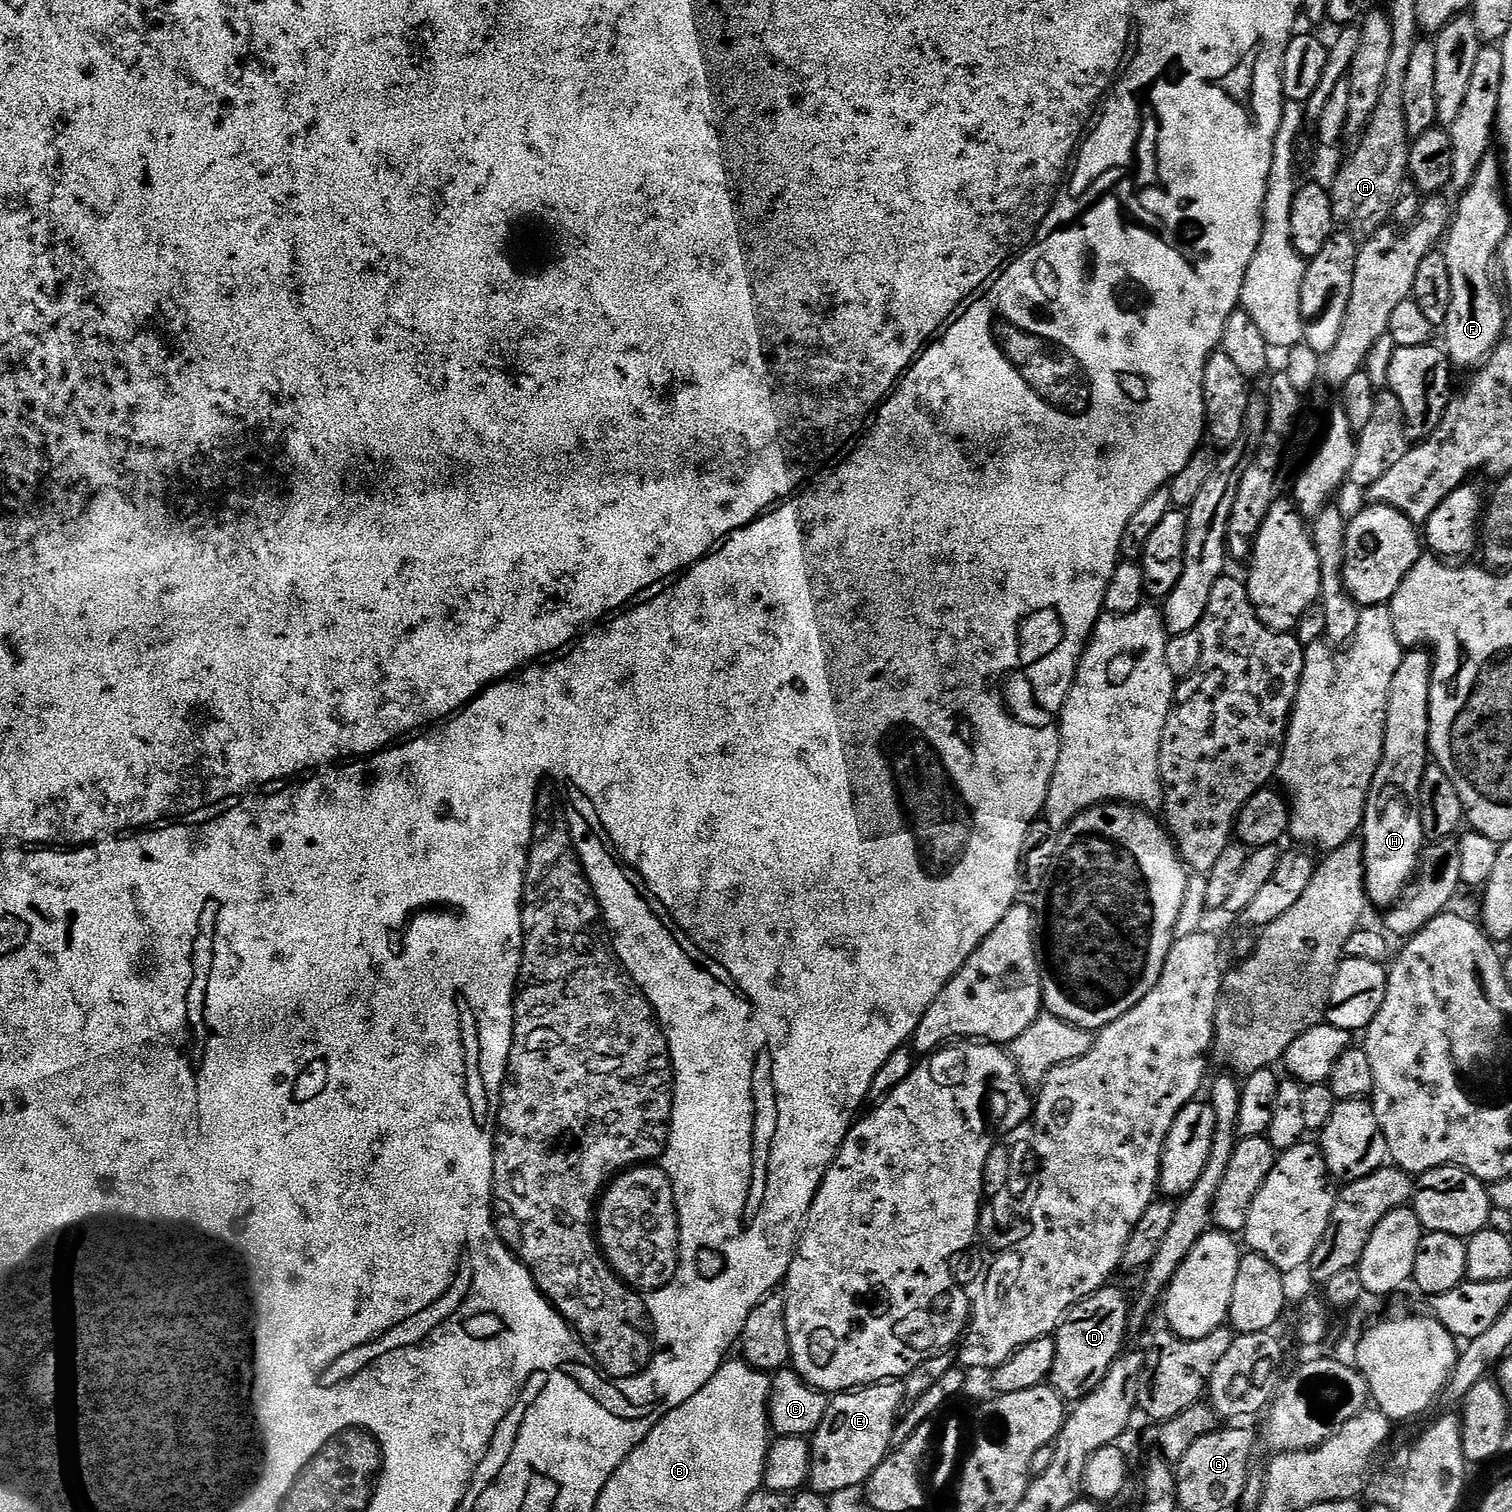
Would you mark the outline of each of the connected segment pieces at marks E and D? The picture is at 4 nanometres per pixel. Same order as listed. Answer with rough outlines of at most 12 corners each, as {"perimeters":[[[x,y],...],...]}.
{"perimeters":[[[904,1387],[833,1395],[811,1491],[859,1489],[888,1457]],[[1099,1288],[1054,1333],[1050,1383],[1077,1402],[1125,1347],[1130,1300]]]}

